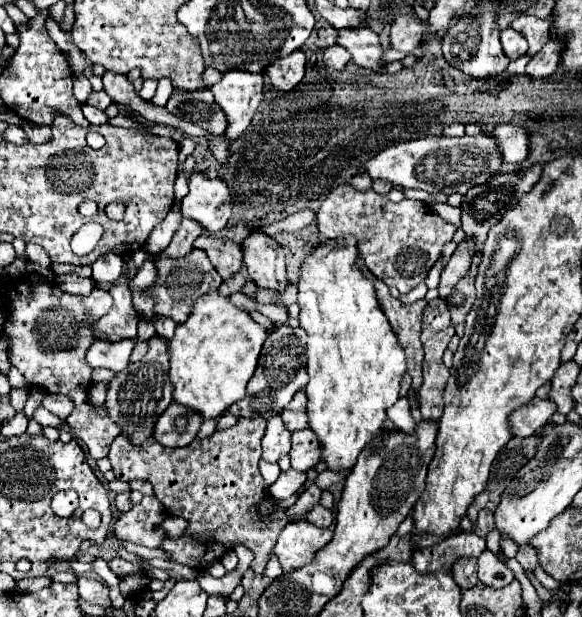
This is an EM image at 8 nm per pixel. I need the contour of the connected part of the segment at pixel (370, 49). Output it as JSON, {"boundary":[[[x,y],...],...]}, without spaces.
{"boundary":[[[372,28],[338,30],[336,42],[350,52],[356,66],[362,66],[374,72],[382,72],[384,68],[382,46],[378,42],[378,34]]]}

